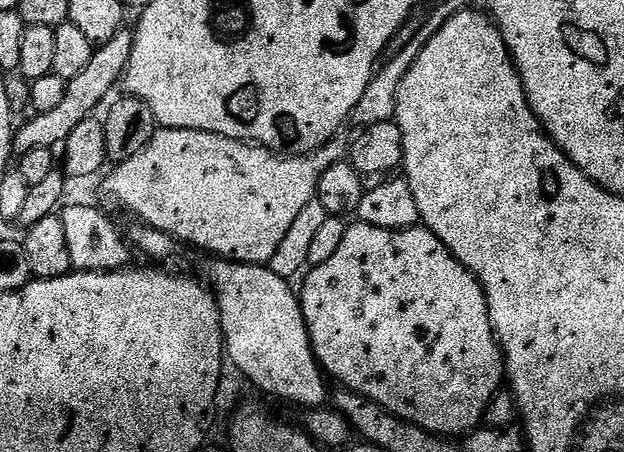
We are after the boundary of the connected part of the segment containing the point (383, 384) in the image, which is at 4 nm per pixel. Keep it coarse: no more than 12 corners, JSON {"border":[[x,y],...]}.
{"border":[[349,224],[298,289],[345,390],[437,435],[506,381],[429,229]]}

